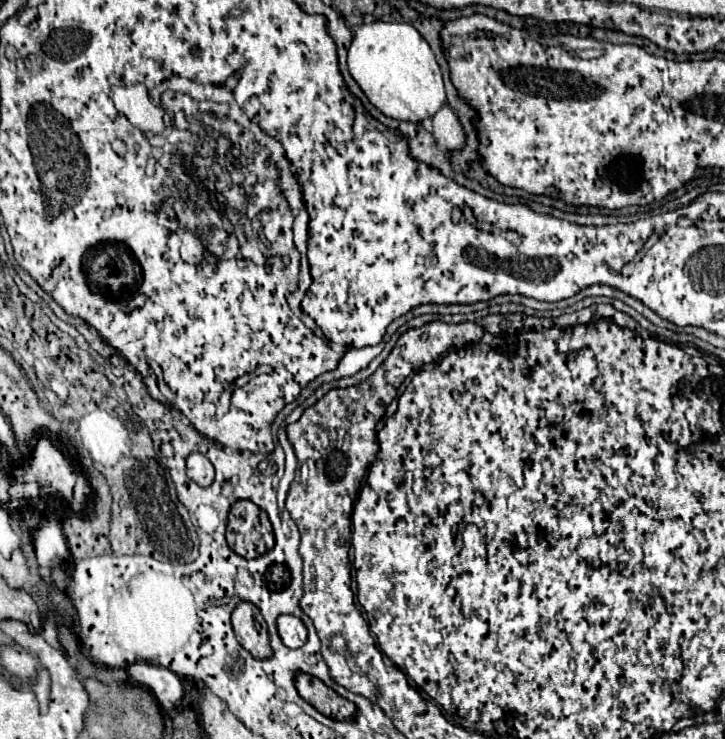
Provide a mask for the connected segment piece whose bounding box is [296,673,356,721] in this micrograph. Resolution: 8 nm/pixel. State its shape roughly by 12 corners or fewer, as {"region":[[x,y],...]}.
{"region":[[300,673],[296,689],[322,715],[354,719],[356,705]]}

